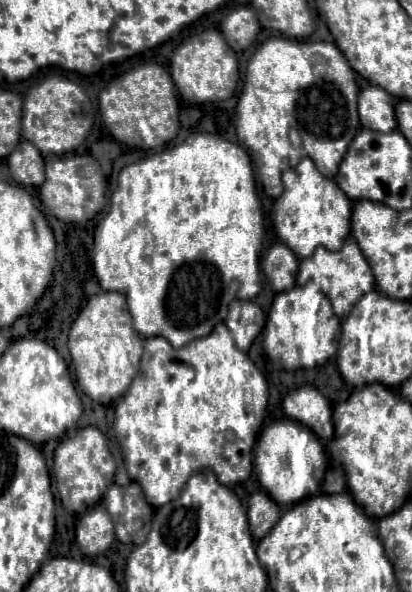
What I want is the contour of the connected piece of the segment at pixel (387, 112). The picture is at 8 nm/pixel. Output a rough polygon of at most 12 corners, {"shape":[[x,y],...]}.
{"shape":[[370,85],[360,93],[358,113],[366,129],[396,129],[394,97]]}

